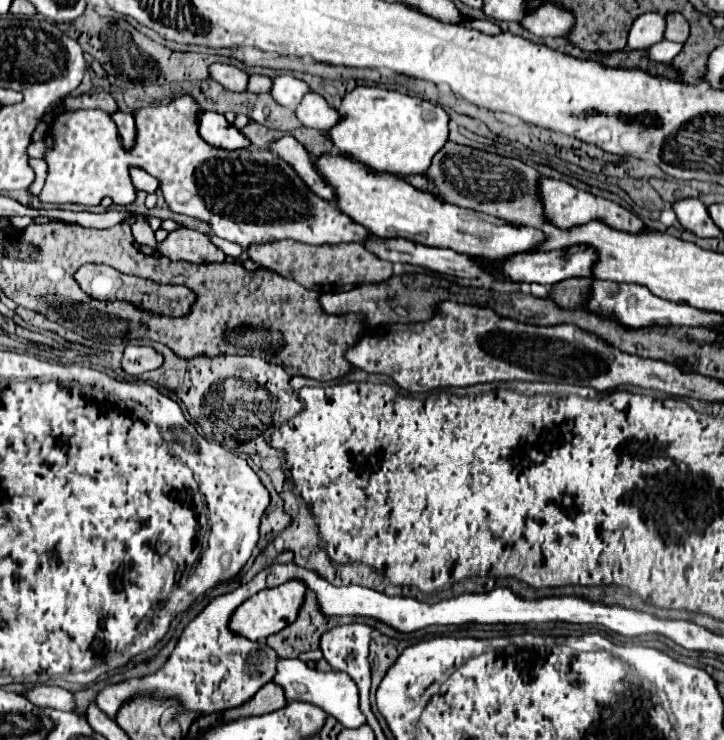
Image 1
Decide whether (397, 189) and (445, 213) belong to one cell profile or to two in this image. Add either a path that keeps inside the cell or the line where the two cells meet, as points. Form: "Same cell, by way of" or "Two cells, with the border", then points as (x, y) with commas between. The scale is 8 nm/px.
Same cell, by way of (424, 214)

